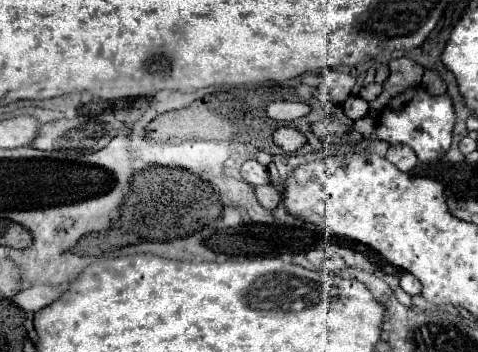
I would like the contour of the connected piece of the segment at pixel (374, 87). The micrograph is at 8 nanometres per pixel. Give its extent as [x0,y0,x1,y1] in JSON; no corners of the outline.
[359,82,383,102]

